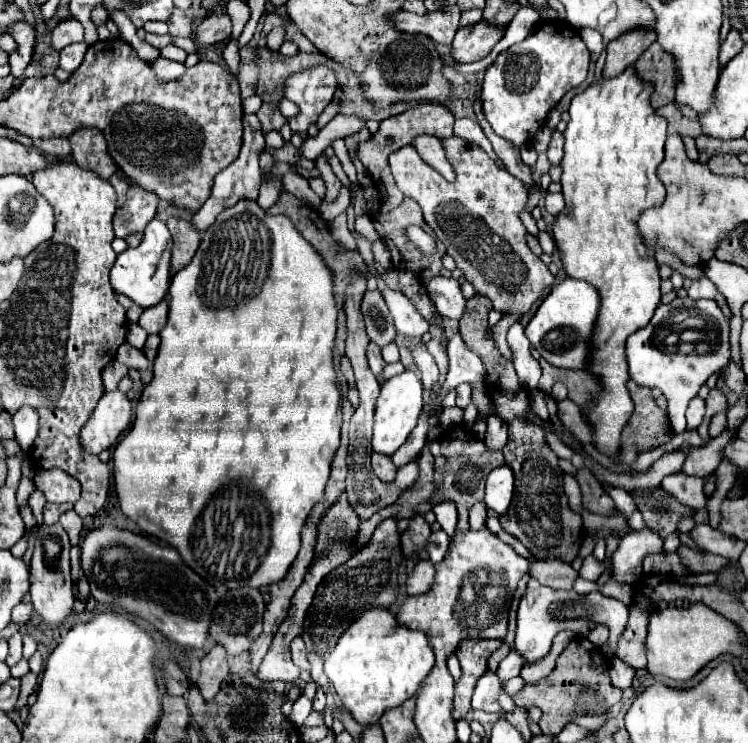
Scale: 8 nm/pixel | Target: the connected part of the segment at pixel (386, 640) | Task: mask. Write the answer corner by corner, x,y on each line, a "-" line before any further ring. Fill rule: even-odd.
368,610
340,636
334,652
324,662
324,672
332,680
342,706
358,724
372,726
382,714
412,698
434,666
434,652
420,630
398,628
388,610

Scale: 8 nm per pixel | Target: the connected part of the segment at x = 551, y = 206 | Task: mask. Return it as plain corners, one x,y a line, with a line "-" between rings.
546,192
546,198
544,198
544,208
546,208
552,216
560,214
560,212
564,210
564,198
562,198
562,194
552,194
552,192

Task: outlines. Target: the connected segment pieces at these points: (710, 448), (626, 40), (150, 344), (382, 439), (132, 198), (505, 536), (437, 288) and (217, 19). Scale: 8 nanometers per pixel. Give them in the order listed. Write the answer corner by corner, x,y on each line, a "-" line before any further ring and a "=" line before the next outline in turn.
725,428
718,438
710,440
708,446
690,446
690,454
684,462
682,472
688,476
700,476
700,478
714,474
714,470
722,462
722,450
731,441
732,436
=
630,30
628,34
622,34
620,38
612,40
606,48
606,62
602,76
614,78
628,66
632,66
642,52
656,40
654,32
644,32
644,30
=
158,334
148,336
148,340
146,340
146,344
144,344
144,354
146,354
146,358
148,358
150,362
154,362
154,358
156,358
158,344
160,344
160,336
158,336
=
404,372
400,376
390,378
384,386
382,392
376,400
376,410
374,410
374,436
372,436
372,448
378,454
392,456
408,438
408,434
416,428
418,416
422,408
422,390
420,390
420,380
414,372
=
132,186
128,190
126,204
120,206
114,214
114,234
116,238
124,238
134,232
142,232
146,224
154,218
160,198
140,186
=
500,532
499,534
496,534
497,537
499,537
503,542
510,544
514,550
520,554
524,558
534,558
532,554
528,551
528,549
515,537
508,534
507,532
=
434,276
424,288
428,292
428,298
434,302
434,306
444,318
460,320
466,306
466,298
460,292
458,280
446,276
=
210,14
194,30
198,46
208,46
222,40
230,40
230,32
232,32
232,22
228,14
222,14
222,16

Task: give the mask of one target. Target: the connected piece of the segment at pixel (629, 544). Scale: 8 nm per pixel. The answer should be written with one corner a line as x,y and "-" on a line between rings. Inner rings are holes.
648,526
638,532
628,532
612,556
614,578
624,584
638,582
642,576
642,560
652,552
662,552
662,546
664,540

